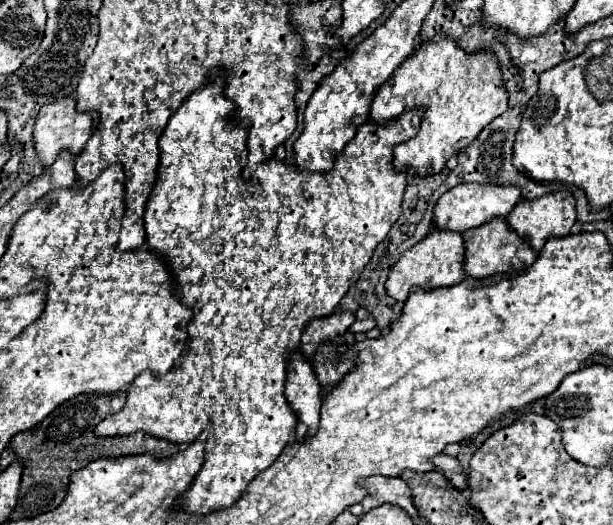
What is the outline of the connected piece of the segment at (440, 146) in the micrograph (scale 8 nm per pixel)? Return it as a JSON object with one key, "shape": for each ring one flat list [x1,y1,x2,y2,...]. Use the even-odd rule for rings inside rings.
{"shape":[[436,34,430,42,422,42,414,50,410,60,400,64,400,68,396,68,396,72,392,72,392,76,380,88,380,92,376,92,372,108,370,108,370,118,378,124,386,124,388,120,400,116,400,112,406,112,406,110,412,110,418,106,426,108,422,124,420,124,420,132,412,140,402,142,394,148,394,166,396,168,404,168,404,166,414,168,416,174,428,176,428,174,440,172,446,166,446,162,450,160,450,156,454,156,462,148,466,148,480,134,480,130,486,124,490,124,496,116,500,116,508,108,508,92,502,86,502,74,500,74,496,56,486,50,464,52,448,34]]}

